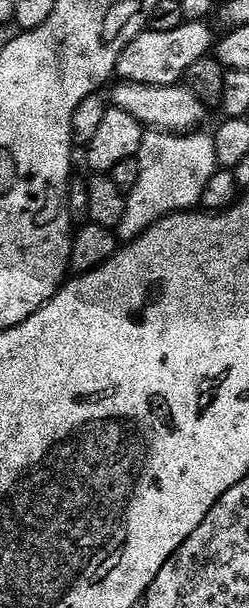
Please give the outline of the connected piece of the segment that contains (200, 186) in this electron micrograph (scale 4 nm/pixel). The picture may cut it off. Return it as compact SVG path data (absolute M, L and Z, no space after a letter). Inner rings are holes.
M144 132L138 155L140 178L126 194L127 206L124 218L117 228L120 242L136 241L149 227L156 225L171 213L194 210L203 200L205 183L213 179L219 160L215 150L215 138L210 132L189 133Z

